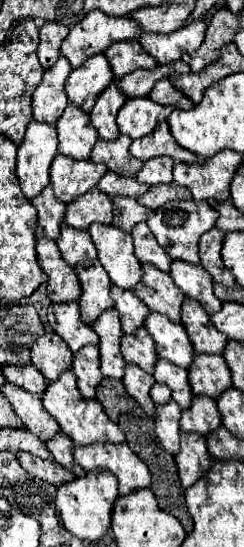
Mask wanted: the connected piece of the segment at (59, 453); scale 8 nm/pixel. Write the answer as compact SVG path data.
M56 433L56 437L52 437L50 441L46 441L48 451L52 453L52 457L66 467L68 471L72 471L76 477L80 477L82 473L86 473L80 465L76 465L74 457L72 457L72 439L68 439L64 433Z

